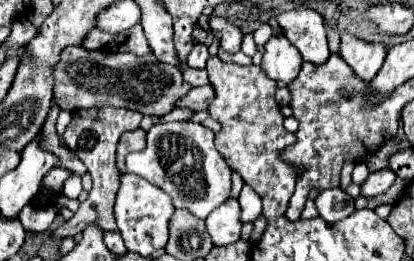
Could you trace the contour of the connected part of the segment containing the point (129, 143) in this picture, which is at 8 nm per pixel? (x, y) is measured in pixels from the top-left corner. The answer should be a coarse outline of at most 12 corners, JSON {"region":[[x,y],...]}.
{"region":[[145,130],[125,132],[117,146],[117,168],[125,172],[125,156],[145,148]]}

